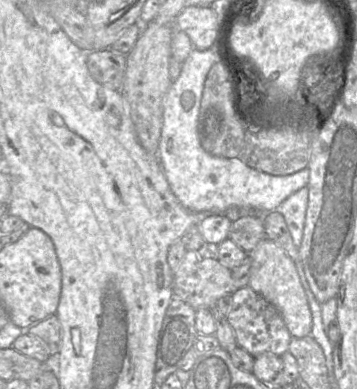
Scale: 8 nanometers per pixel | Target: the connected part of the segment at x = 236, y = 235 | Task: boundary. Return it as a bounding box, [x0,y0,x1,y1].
[228,215,266,252]

